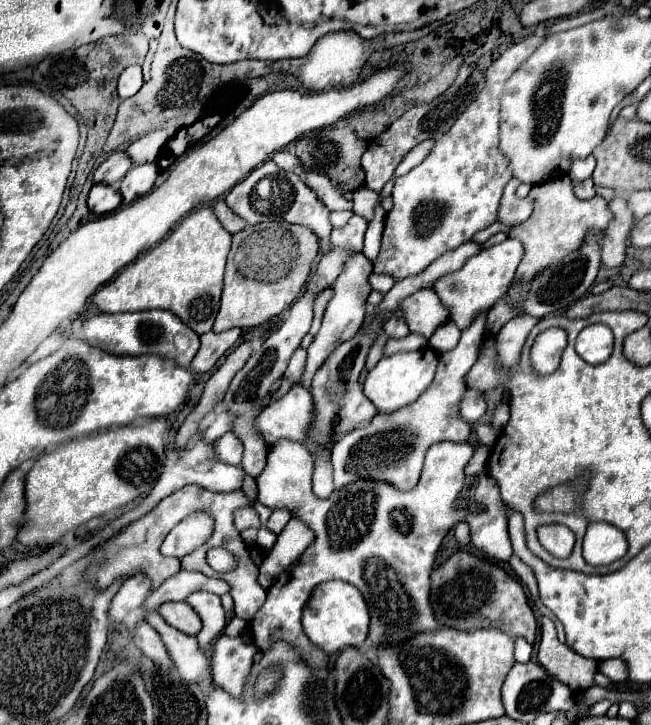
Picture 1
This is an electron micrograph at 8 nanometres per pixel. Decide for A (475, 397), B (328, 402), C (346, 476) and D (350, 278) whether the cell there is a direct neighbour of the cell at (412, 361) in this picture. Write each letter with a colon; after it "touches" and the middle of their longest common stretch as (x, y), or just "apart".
A: apart
B: touches (367, 398)
C: touches (420, 395)
D: apart

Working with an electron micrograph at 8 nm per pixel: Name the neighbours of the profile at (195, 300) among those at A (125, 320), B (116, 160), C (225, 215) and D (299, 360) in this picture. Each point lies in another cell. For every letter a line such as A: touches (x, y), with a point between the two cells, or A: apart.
A: touches (156, 309)
B: apart
C: touches (220, 222)
D: apart

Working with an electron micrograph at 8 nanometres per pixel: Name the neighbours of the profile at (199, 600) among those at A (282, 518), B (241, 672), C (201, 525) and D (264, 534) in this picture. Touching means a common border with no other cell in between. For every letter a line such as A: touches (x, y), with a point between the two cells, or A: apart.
A: apart
B: touches (215, 639)
C: apart
D: apart

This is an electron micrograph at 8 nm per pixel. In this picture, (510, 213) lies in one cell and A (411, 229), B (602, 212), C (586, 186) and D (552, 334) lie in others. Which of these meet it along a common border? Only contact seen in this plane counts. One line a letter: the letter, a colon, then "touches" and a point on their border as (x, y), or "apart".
A: touches (501, 198)
B: touches (530, 213)
C: apart
D: apart

